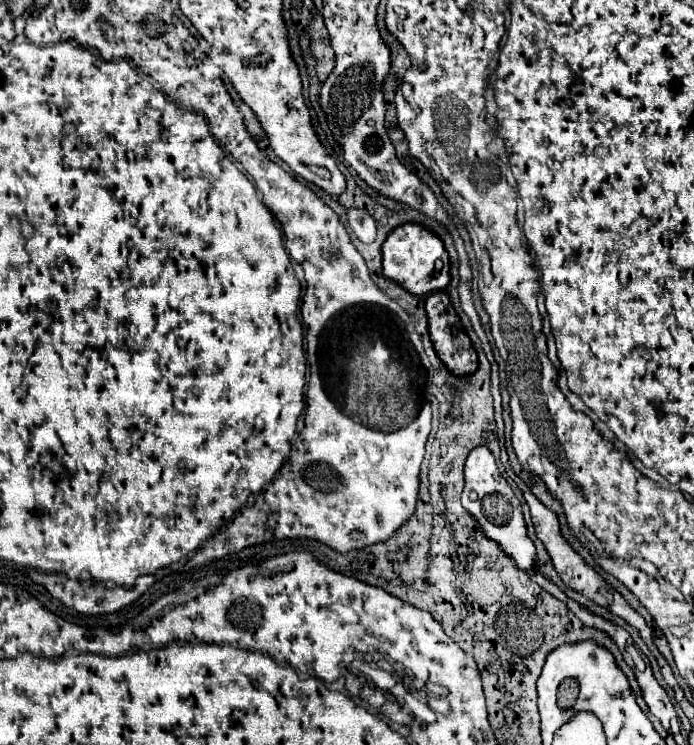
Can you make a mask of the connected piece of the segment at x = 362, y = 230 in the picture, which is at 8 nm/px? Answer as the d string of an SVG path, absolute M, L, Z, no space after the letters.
M347 209L347 221L349 221L349 227L353 229L353 233L357 235L359 241L363 241L363 243L373 243L375 241L377 223L367 211Z

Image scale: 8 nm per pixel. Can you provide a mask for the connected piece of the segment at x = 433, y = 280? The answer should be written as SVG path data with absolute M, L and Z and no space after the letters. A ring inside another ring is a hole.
M405 223L405 225L393 229L389 233L387 241L383 243L383 275L387 279L399 283L401 287L405 287L409 293L423 297L431 291L439 291L449 285L449 281L451 281L449 255L443 247L443 241L433 231L429 231L421 223ZM437 259L443 261L441 271L435 271Z

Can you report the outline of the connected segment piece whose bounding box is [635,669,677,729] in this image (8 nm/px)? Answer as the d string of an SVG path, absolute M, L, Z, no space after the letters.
M651 669L635 671L635 677L637 677L637 683L639 683L641 691L643 691L643 699L647 701L651 713L661 719L661 723L663 723L665 729L669 729L669 721L671 721L677 713L675 713L673 703L669 701L667 691L657 683L657 679L653 677L653 671L651 671Z

